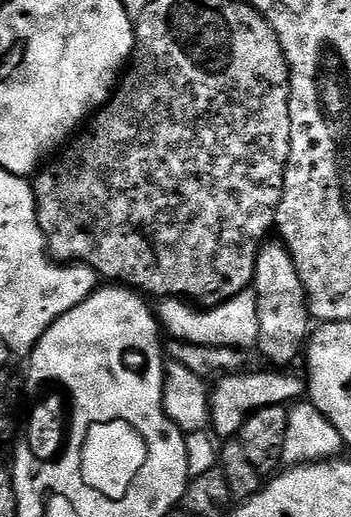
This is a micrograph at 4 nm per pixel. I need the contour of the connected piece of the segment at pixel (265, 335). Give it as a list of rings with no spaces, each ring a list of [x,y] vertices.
[[[272,240],[260,246],[250,286],[258,299],[258,339],[255,348],[260,349],[261,355],[272,364],[268,364],[269,366],[288,367],[284,365],[294,364],[299,357],[301,360],[310,340],[314,321],[308,311],[302,279],[298,279],[298,269],[294,267],[288,248],[279,240]]]

